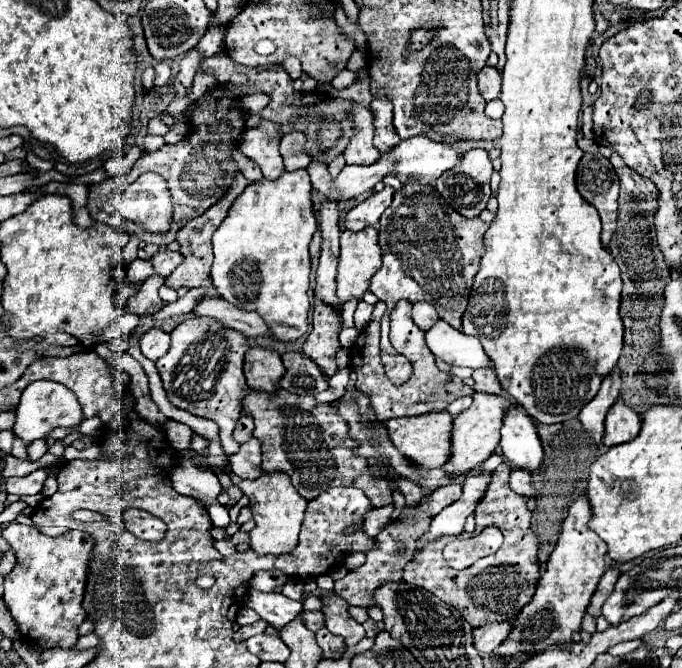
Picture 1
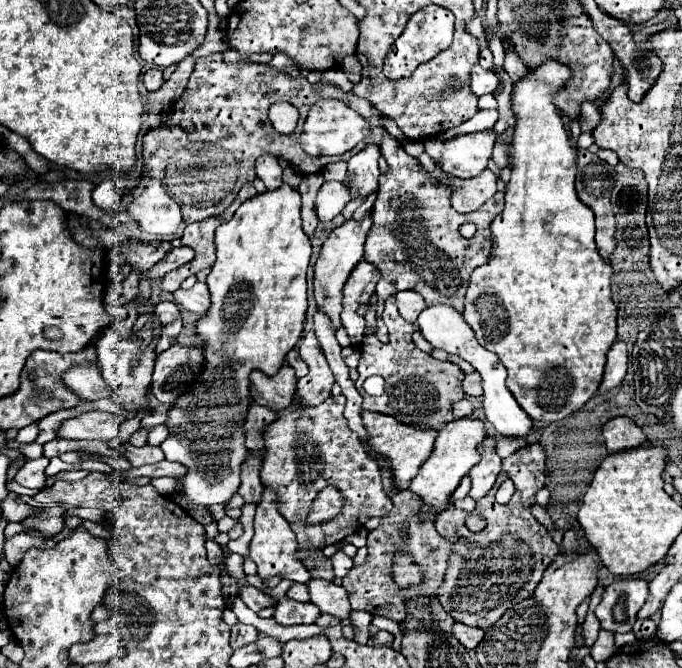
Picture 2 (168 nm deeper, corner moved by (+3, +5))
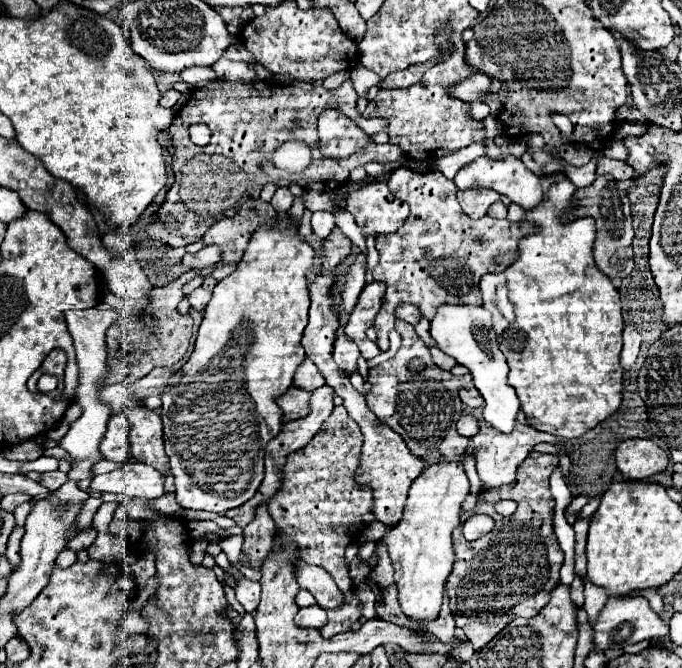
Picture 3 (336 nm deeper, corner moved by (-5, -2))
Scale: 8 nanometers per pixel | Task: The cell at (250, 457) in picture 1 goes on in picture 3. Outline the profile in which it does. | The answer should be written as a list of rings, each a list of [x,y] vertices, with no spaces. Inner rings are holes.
[[[267,505],[257,509],[257,517],[243,529],[243,537],[243,553],[249,557],[249,565],[261,569],[261,561],[269,557],[269,549],[273,549],[275,541],[275,523],[267,513]]]

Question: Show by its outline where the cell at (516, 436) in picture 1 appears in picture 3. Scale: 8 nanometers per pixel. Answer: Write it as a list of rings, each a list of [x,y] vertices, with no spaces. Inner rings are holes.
[[[441,305],[437,309],[437,315],[431,321],[431,337],[435,339],[437,347],[451,355],[459,365],[467,367],[475,387],[485,399],[483,417],[485,421],[503,431],[509,433],[515,427],[515,417],[519,413],[519,399],[515,395],[515,389],[507,385],[507,361],[501,349],[497,347],[497,335],[493,331],[493,319],[491,313],[477,305]]]

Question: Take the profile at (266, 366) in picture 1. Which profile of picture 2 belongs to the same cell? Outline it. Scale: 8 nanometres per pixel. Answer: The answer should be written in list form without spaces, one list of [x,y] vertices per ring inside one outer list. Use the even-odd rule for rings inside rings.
[[[283,364],[273,376],[267,376],[261,370],[253,370],[249,374],[253,400],[261,406],[267,406],[269,410],[281,410],[291,404],[295,382],[295,370],[289,364]]]

